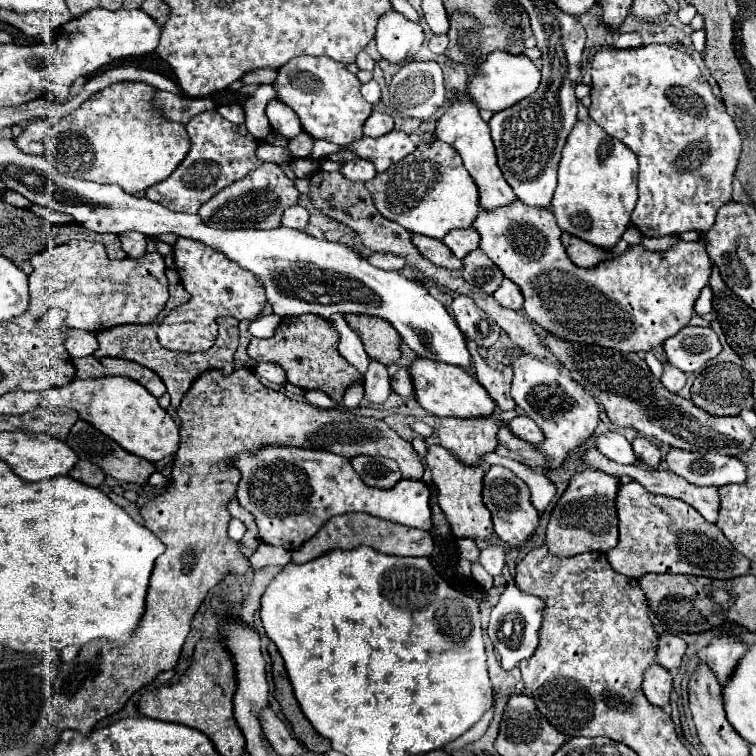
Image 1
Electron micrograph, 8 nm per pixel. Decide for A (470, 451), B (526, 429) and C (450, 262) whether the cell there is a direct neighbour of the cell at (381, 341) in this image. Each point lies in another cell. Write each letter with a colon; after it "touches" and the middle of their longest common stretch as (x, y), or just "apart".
A: apart
B: apart
C: apart

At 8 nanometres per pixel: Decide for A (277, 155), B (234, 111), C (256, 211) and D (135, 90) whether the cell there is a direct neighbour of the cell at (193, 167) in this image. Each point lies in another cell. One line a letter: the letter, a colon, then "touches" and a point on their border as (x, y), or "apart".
A: touches (257, 154)
B: touches (228, 119)
C: touches (227, 186)
D: touches (179, 164)

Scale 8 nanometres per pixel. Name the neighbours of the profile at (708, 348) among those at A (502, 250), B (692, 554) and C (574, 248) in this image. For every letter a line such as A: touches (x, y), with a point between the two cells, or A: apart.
A: touches (675, 334)
B: apart
C: apart

